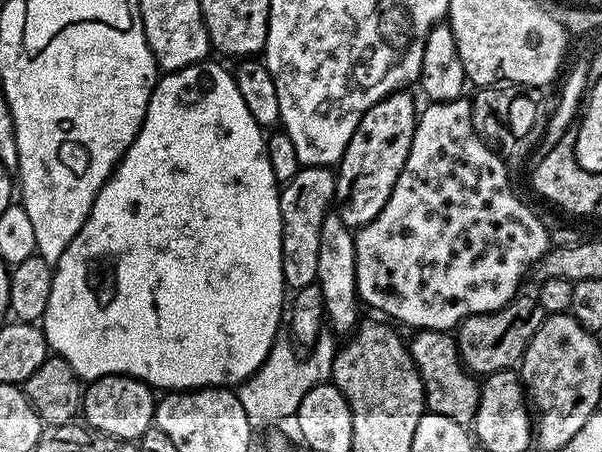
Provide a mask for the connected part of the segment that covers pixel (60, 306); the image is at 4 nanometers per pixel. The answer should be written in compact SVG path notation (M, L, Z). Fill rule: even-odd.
M204 59L197 65L190 65L184 69L167 71L160 76L155 82L155 89L151 92L149 99L149 107L147 114L143 120L143 126L139 128L139 133L135 137L135 141L128 147L127 153L123 156L123 160L115 166L114 173L111 174L109 180L101 187L101 191L97 195L97 199L91 208L91 214L85 219L85 223L81 227L81 231L77 231L77 235L73 235L73 239L69 243L69 247L65 247L65 251L61 255L59 261L53 265L53 291L49 291L49 307L45 311L41 322L42 336L47 338L47 344L58 356L64 357L69 363L69 367L75 372L76 377L84 382L90 383L98 379L98 377L108 377L114 373L125 373L128 377L136 377L138 381L144 381L146 385L154 387L159 391L190 391L193 389L209 389L212 387L238 387L244 381L248 381L257 370L261 367L261 363L265 363L265 359L271 350L271 344L277 339L275 333L281 329L281 318L285 313L285 297L283 301L283 293L285 294L285 286L283 283L283 272L281 271L281 207L279 206L279 190L280 186L275 185L275 169L270 157L267 156L267 142L265 140L264 130L253 119L253 115L249 115L249 107L245 107L245 99L241 99L241 91L237 91L237 83L234 76L230 72L227 73L219 65L214 65L211 59Z

